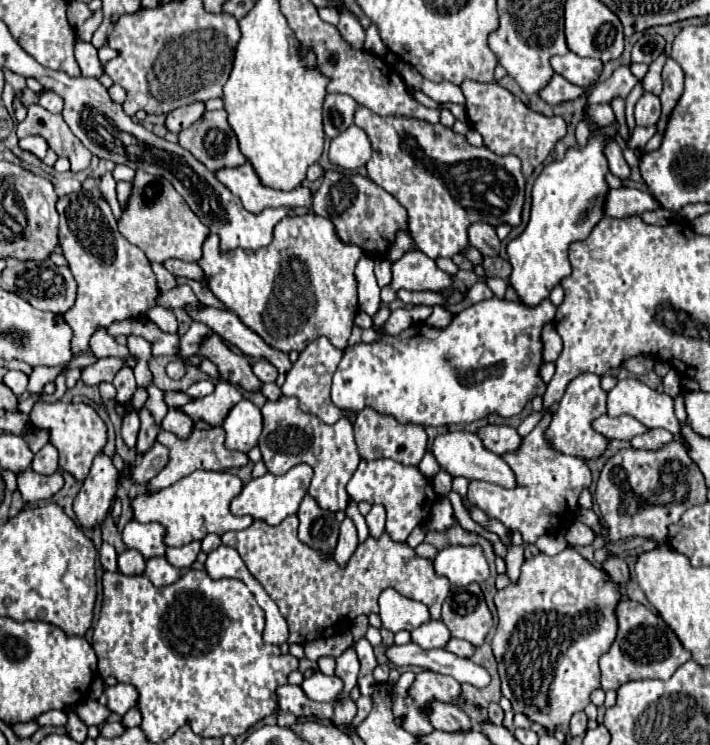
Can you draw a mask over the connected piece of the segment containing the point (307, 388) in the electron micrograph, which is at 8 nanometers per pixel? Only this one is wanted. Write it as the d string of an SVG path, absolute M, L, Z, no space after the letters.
M318 337L312 345L308 345L300 353L292 371L286 375L286 381L282 385L282 393L288 397L296 397L300 401L302 411L320 417L324 423L336 423L340 417L344 417L344 413L340 413L340 409L336 409L332 405L330 385L332 385L332 375L336 371L336 365L340 363L340 357L342 357L340 349L336 349L326 337Z

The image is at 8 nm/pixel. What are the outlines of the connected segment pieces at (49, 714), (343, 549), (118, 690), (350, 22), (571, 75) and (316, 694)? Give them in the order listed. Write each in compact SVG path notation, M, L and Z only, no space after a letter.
M46 711L42 713L36 723L38 725L54 725L54 727L60 727L60 725L66 725L66 713L64 711Z
M344 519L340 523L340 539L338 539L338 545L336 545L336 551L334 551L334 559L340 567L346 567L350 557L354 555L358 547L358 537L356 537L356 527L352 523L352 519Z
M118 683L114 687L106 687L102 697L98 699L102 705L106 705L112 713L124 715L130 707L136 705L136 689L126 683Z
M344 9L340 13L340 23L338 23L338 31L342 35L342 39L354 47L354 49L364 49L364 27L360 25L360 21L348 11Z
M566 53L562 57L552 57L550 65L556 73L560 73L564 79L578 87L588 87L592 85L602 71L602 61L600 59L590 59L590 57L578 57L574 53Z
M318 671L310 679L304 679L304 683L300 687L302 687L302 691L306 693L308 699L314 699L314 701L330 701L332 703L338 697L342 685L344 683L336 675L328 677L328 675L324 675L324 673Z

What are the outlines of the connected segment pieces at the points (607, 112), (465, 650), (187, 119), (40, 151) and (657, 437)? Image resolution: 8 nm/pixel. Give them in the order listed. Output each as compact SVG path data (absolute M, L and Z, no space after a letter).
M594 105L594 107L588 107L586 109L586 115L594 123L598 123L602 127L608 127L608 125L614 125L616 123L616 115L614 115L614 111L612 111L610 105Z
M452 637L452 639L446 643L444 649L448 649L450 653L454 653L454 655L458 655L458 657L470 657L470 655L474 653L474 647L472 647L468 641L456 639L456 637Z
M192 103L192 105L184 105L180 109L174 109L172 113L166 115L166 129L172 133L180 133L182 129L190 127L196 119L200 119L204 115L204 103Z
M26 137L26 139L20 139L20 149L30 151L38 159L44 159L44 155L48 151L48 145L46 145L46 141L42 137Z
M648 429L646 433L632 437L630 443L636 449L658 449L660 445L666 445L672 439L674 439L674 435L666 429Z

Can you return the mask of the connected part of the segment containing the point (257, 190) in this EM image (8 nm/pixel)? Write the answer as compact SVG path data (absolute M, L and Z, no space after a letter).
M244 163L240 167L222 167L214 173L214 177L224 183L232 193L236 193L242 201L242 205L258 213L266 207L302 207L310 205L310 191L306 187L298 187L294 191L276 191L270 187L264 187L260 179L256 177L250 163Z

